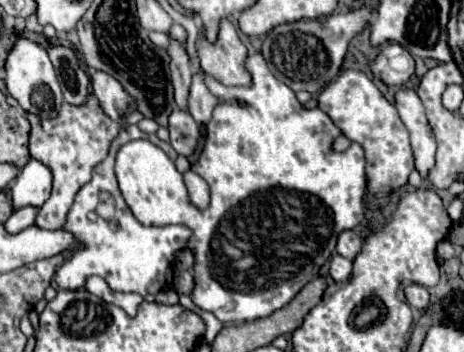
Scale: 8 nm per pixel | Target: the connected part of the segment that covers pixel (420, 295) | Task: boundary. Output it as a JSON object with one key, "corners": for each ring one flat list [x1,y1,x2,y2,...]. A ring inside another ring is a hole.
{"corners":[[408,285,404,293,406,293,406,299,408,299,408,303,410,303,412,307,416,307,416,309,420,309,420,311,428,307,430,295,428,295,428,289,426,289,426,287,422,287,422,285]]}

